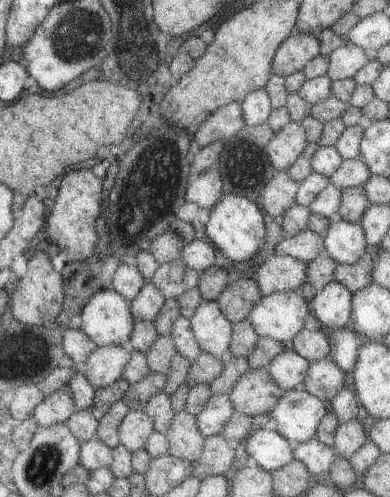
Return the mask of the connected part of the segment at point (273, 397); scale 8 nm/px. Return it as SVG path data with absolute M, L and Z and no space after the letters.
M264 367L250 369L231 386L229 402L234 411L253 417L265 415L275 406L285 389L271 380Z

